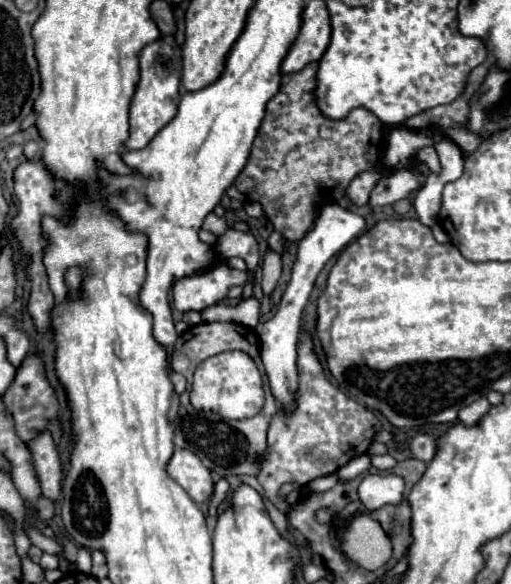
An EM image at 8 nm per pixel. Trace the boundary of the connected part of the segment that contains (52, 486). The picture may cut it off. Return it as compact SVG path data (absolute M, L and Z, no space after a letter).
M44 430L38 438L28 442L26 446L32 452L34 468L38 470L44 496L48 496L50 500L58 500L62 470L60 470L58 452L56 452L56 446L54 446L54 440L52 440L50 432Z

